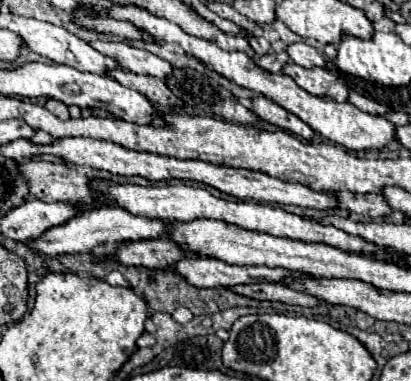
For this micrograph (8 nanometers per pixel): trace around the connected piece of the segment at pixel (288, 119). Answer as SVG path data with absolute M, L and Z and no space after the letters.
M258 95L258 97L252 97L252 107L250 107L260 119L280 127L280 129L286 129L302 139L312 139L314 131L304 123L300 121L296 115L288 113L286 109L282 109L280 105L276 105L274 101L266 99L264 95Z

